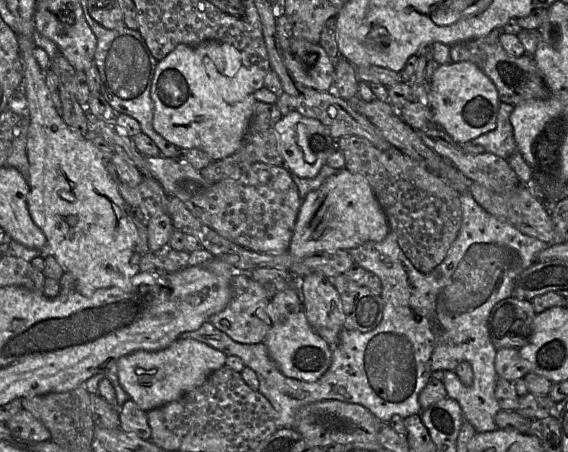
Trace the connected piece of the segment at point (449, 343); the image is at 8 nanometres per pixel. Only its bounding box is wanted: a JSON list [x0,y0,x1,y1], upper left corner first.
[179,191,549,432]

